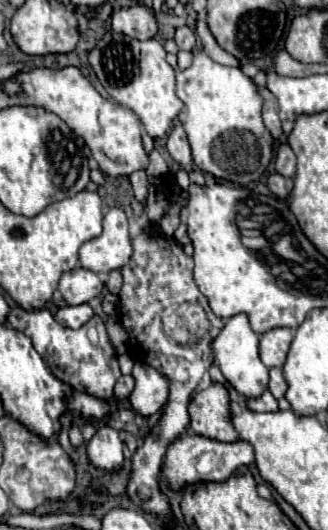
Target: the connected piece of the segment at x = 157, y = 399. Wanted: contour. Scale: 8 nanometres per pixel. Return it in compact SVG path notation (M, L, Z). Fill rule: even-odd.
M134 363L132 377L136 381L128 401L132 409L144 419L158 413L168 399L168 381L156 369L144 363Z

